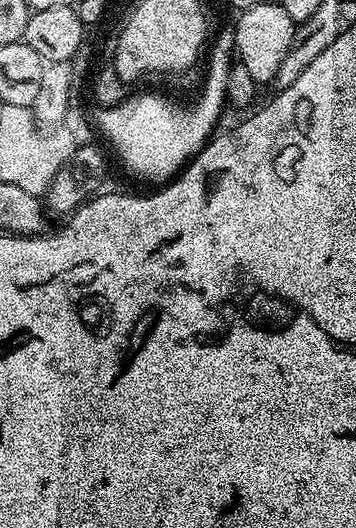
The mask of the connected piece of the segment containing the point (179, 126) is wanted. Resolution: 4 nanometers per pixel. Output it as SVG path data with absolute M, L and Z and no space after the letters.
M231 26L224 28L216 37L212 45L212 58L208 61L208 78L204 81L204 90L200 93L197 101L189 105L183 105L180 101L171 101L168 97L159 97L156 93L144 93L141 97L128 95L123 101L116 105L101 108L100 114L94 118L95 128L100 128L100 133L112 144L118 160L124 164L128 173L133 173L140 181L160 181L156 183L167 183L177 176L185 168L187 162L191 161L213 136L216 124L220 121L220 112L226 109L226 79L228 78L228 67L234 61L234 31Z

